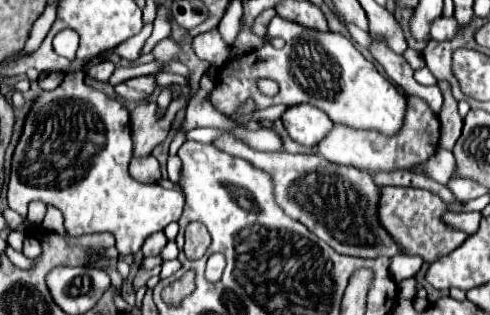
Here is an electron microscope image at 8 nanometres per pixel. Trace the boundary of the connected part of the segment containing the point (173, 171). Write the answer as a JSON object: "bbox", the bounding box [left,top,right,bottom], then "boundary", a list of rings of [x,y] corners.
{"bbox":[168,157,182,183],"boundary":[[[170,157],[170,159],[168,159],[168,179],[170,179],[172,183],[178,183],[178,181],[180,181],[180,173],[182,173],[180,159],[178,159],[178,157]]]}

